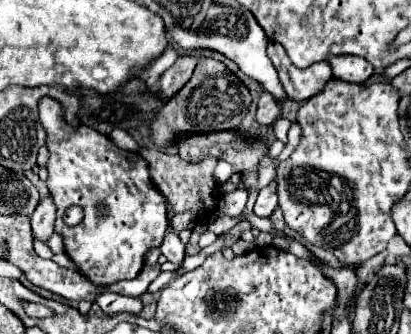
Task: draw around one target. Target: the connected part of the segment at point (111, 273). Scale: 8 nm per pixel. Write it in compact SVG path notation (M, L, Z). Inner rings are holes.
M50 96L40 98L38 110L50 152L46 184L58 208L56 232L64 236L66 254L98 286L134 278L144 266L144 254L162 244L168 228L166 198L152 182L148 162L138 152L116 148L98 130L88 126L72 128L64 120L62 104ZM72 204L84 210L84 220L76 226L66 226L62 216Z

